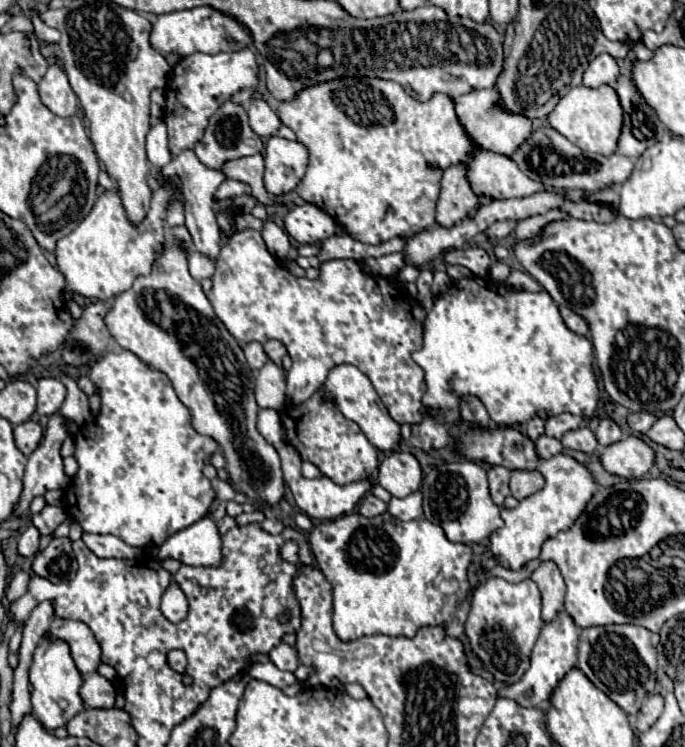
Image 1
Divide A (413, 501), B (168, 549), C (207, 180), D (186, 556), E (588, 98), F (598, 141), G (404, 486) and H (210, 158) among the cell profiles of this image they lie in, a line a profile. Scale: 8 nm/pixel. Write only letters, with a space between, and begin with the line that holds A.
A
B D
C
E F
G
H

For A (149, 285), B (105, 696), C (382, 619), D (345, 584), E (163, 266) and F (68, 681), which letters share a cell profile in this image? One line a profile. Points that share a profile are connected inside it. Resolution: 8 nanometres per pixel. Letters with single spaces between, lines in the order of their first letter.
A E
B
C D
F

